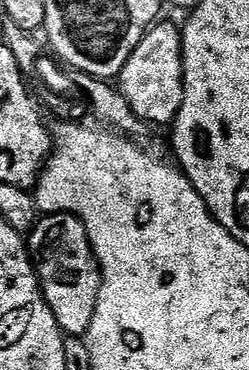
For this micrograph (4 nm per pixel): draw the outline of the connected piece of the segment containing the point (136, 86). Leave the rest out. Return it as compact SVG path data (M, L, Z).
M157 21L155 26L148 29L146 36L142 36L138 48L134 48L130 60L126 60L126 64L118 76L118 88L122 92L122 96L126 96L126 104L130 104L130 108L141 122L147 122L156 128L159 126L171 127L172 122L176 119L176 113L180 111L184 95L184 61L182 60L182 40L180 39L182 30L179 25L175 26L172 22L164 21Z

